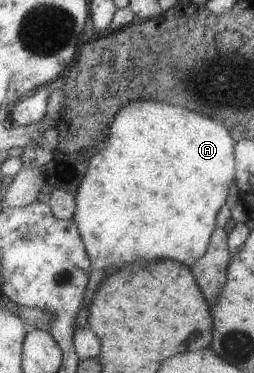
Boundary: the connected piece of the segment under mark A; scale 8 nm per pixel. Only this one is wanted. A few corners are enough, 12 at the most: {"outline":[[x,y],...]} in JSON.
{"outline":[[131,102],[73,219],[93,261],[203,258],[236,181],[223,124]]}

